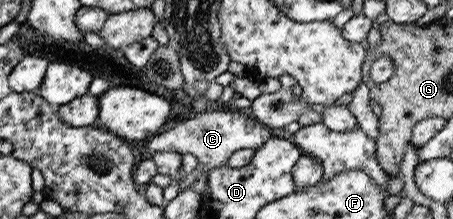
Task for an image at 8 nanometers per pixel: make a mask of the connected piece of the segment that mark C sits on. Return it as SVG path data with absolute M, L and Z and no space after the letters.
M204 111L196 114L196 117L184 119L174 123L172 129L164 133L156 133L146 140L146 153L150 157L153 153L174 152L192 154L200 165L204 165L204 172L191 184L191 188L196 193L202 193L207 186L205 177L208 171L214 168L226 166L228 157L238 151L238 149L259 148L270 136L268 127L258 124L254 119L234 113L234 111Z

